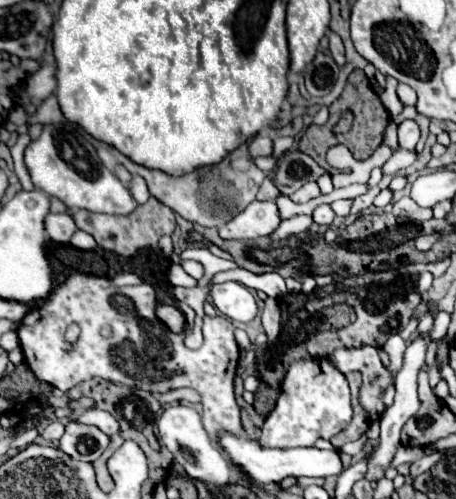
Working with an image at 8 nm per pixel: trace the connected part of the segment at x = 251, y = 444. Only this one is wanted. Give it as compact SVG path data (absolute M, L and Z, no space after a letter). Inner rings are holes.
M230 433L220 435L220 443L228 455L228 459L234 465L240 465L246 473L246 479L252 479L256 483L272 483L282 481L286 477L330 477L338 475L342 471L342 461L336 449L322 451L316 447L298 447L298 449L262 449L256 441L246 437L236 437Z

